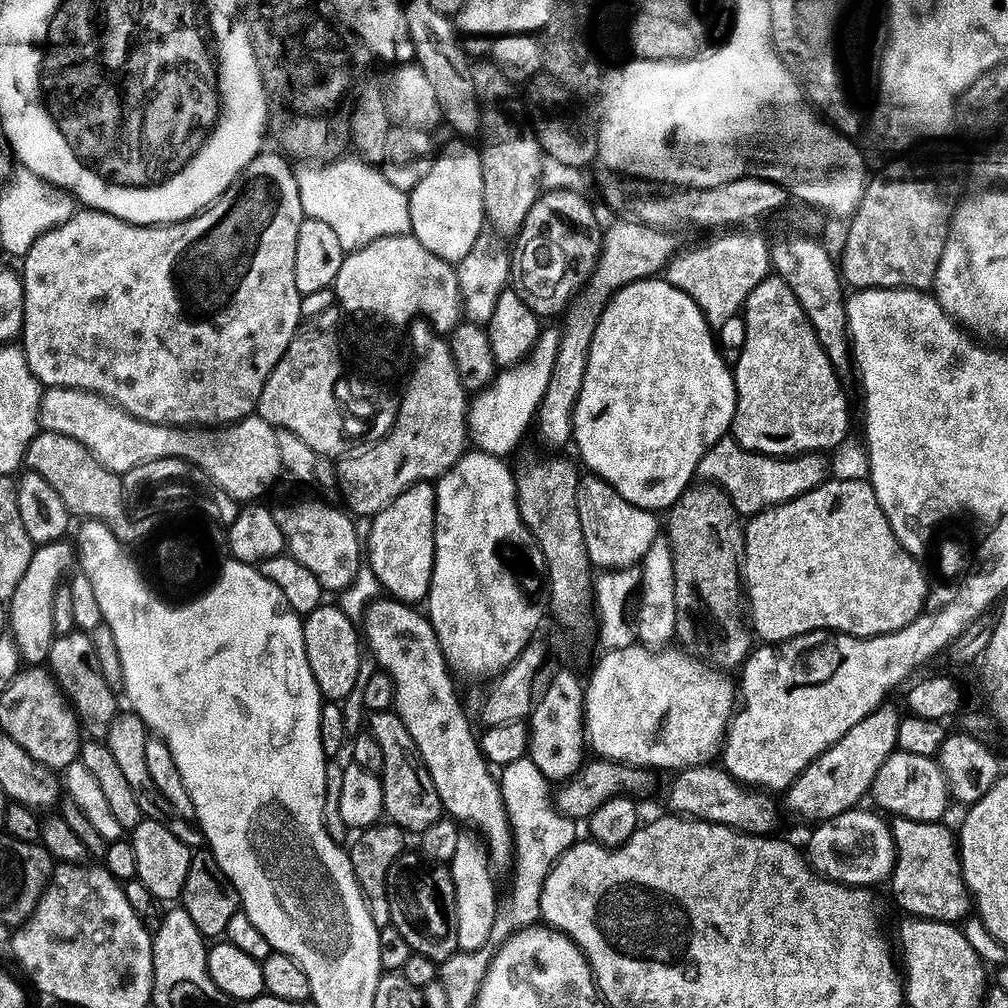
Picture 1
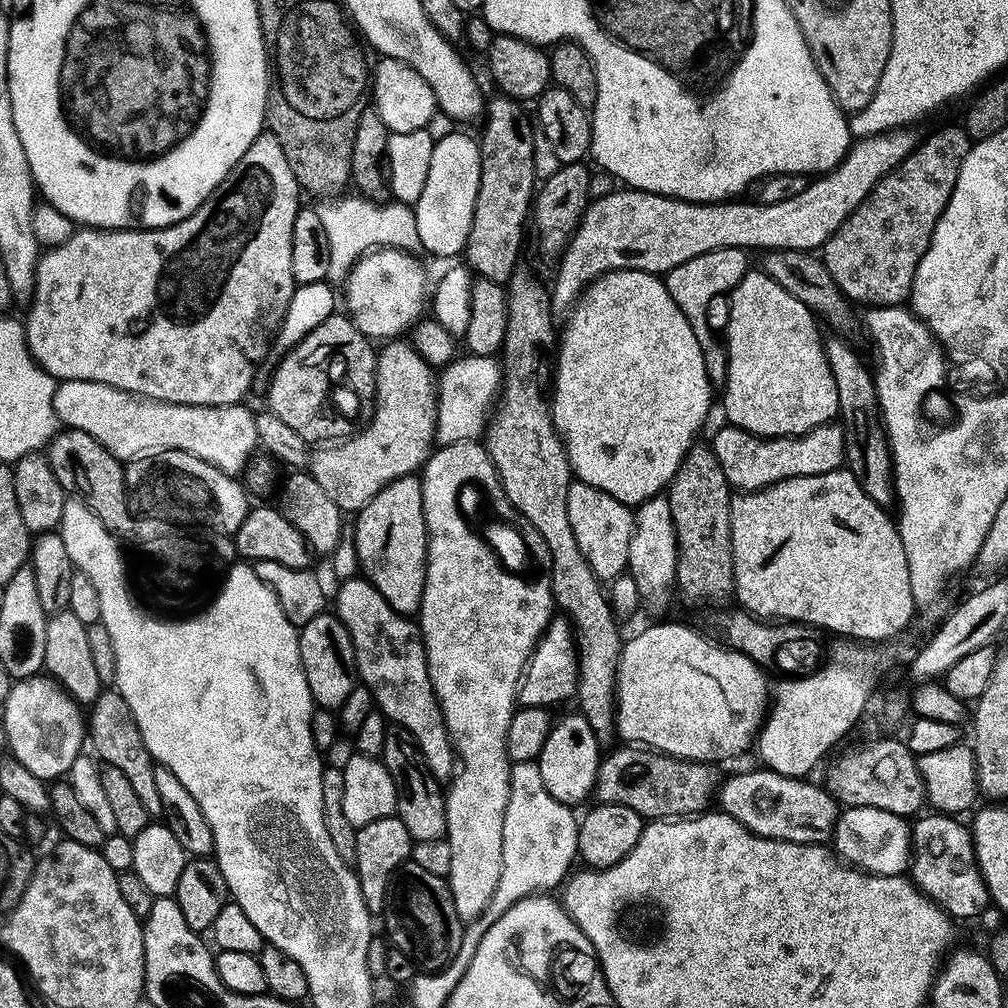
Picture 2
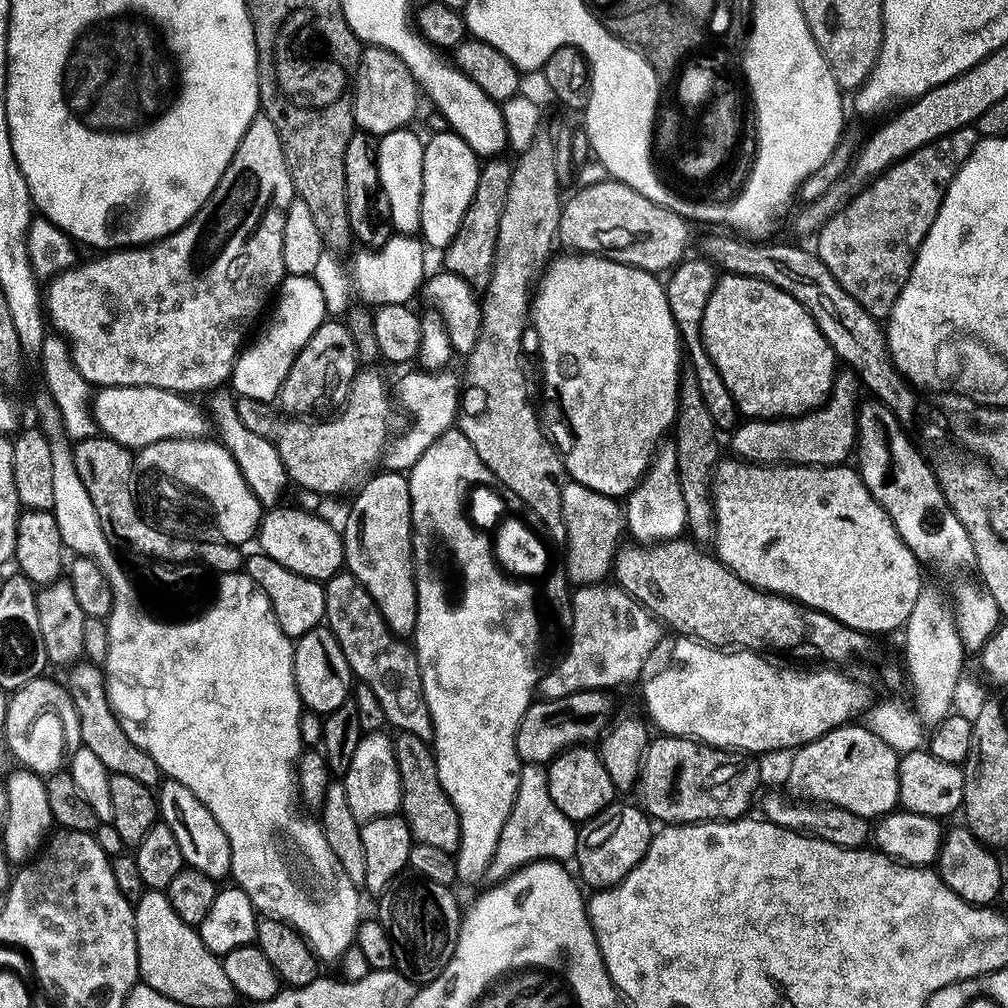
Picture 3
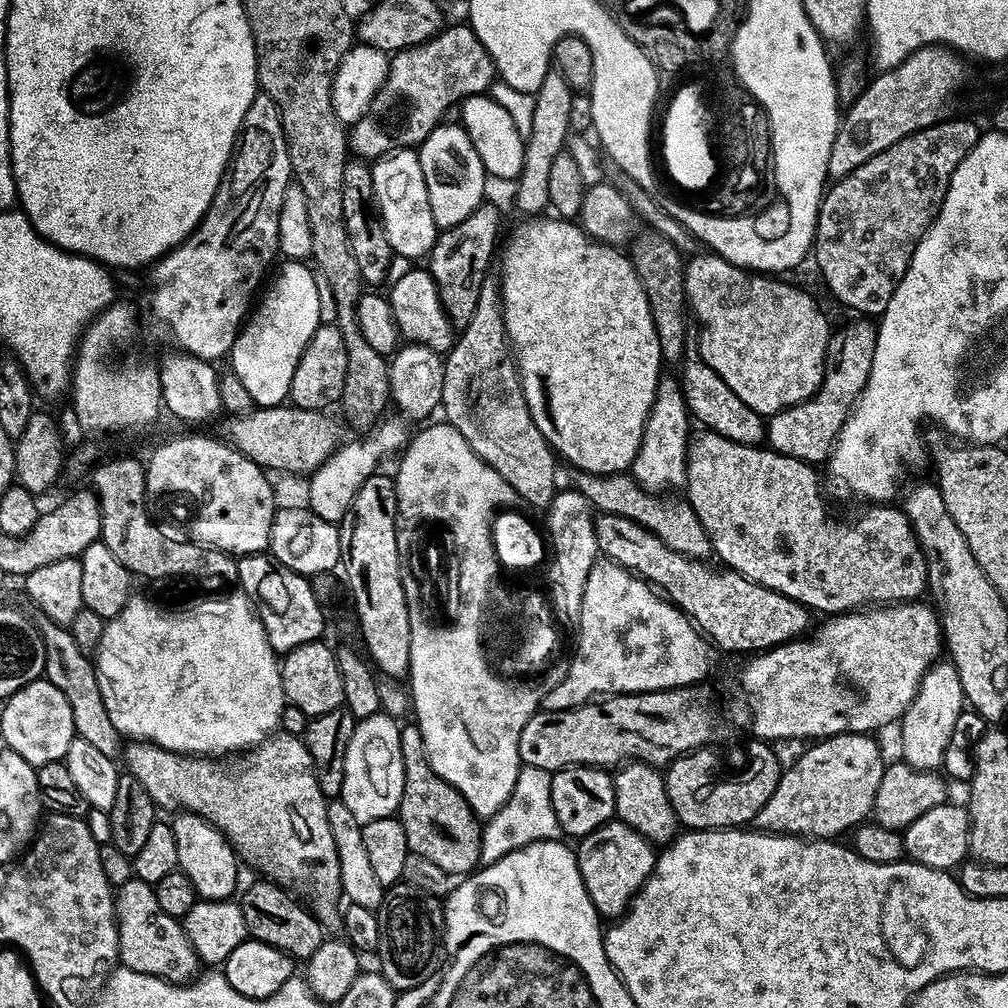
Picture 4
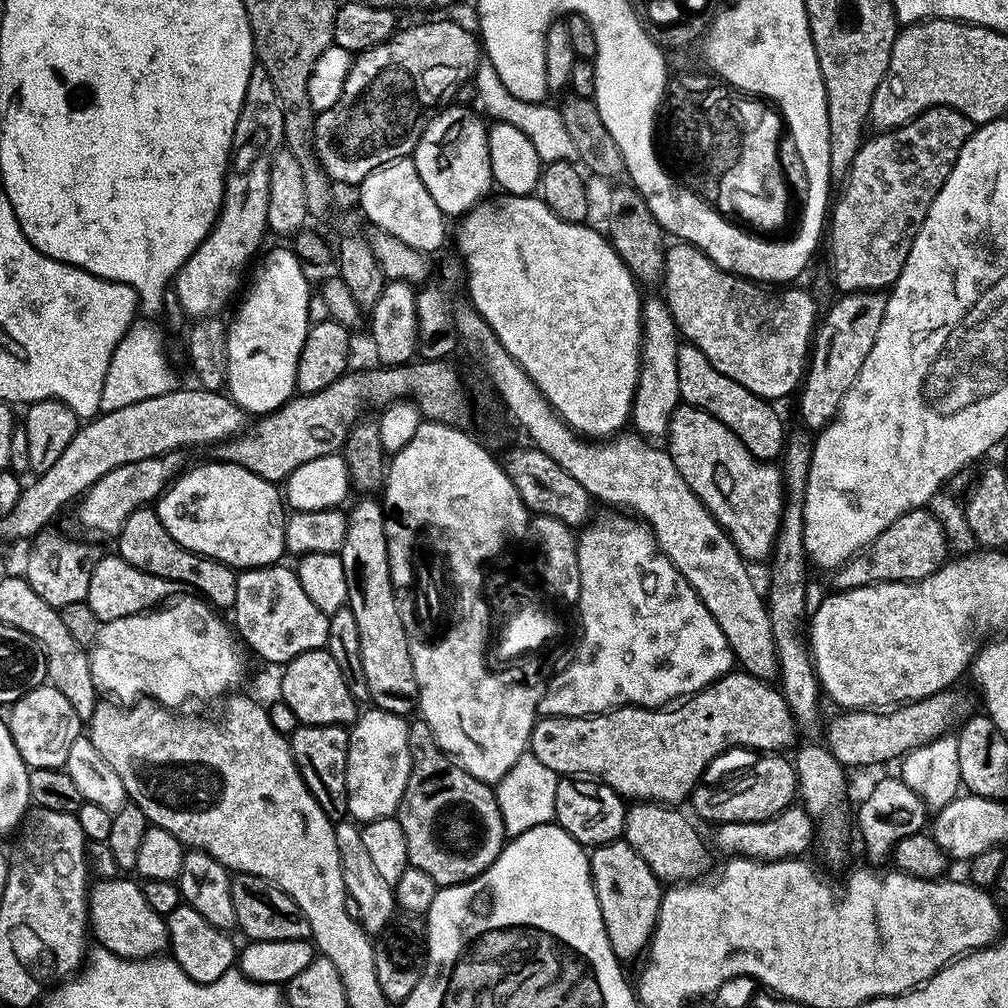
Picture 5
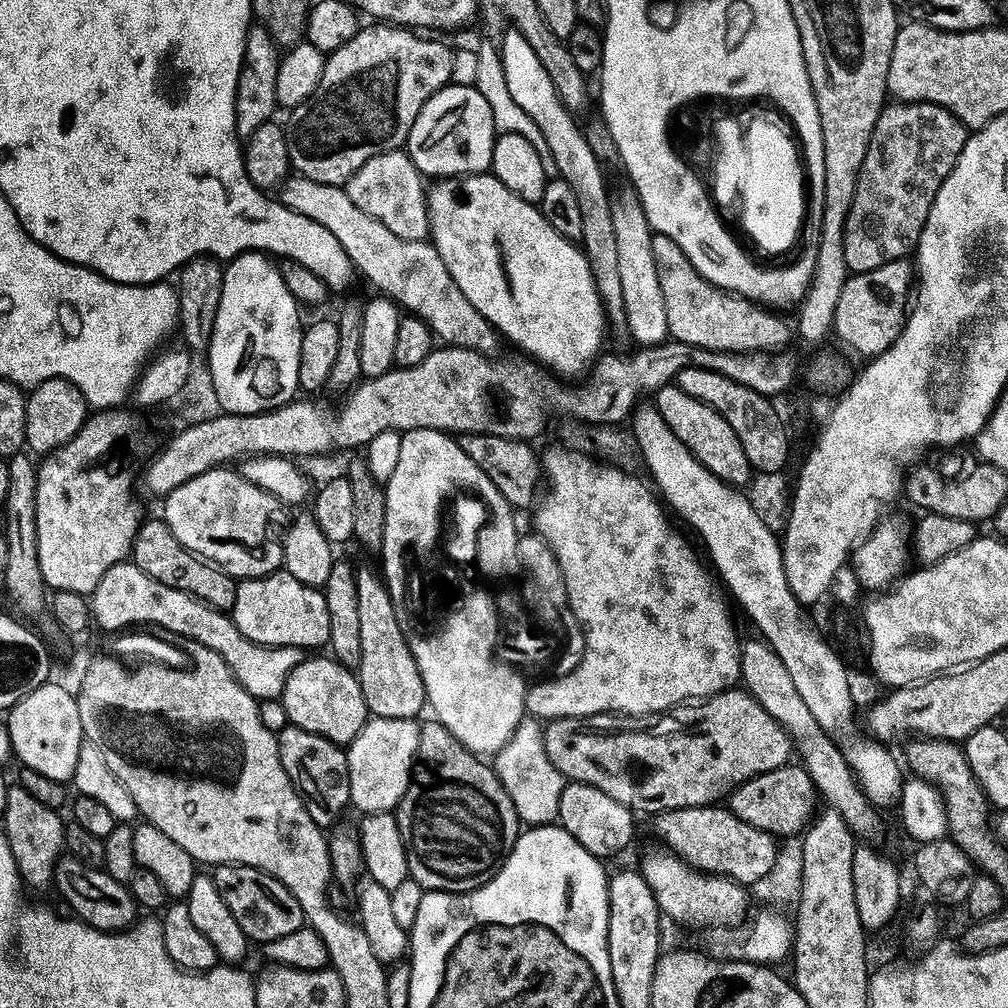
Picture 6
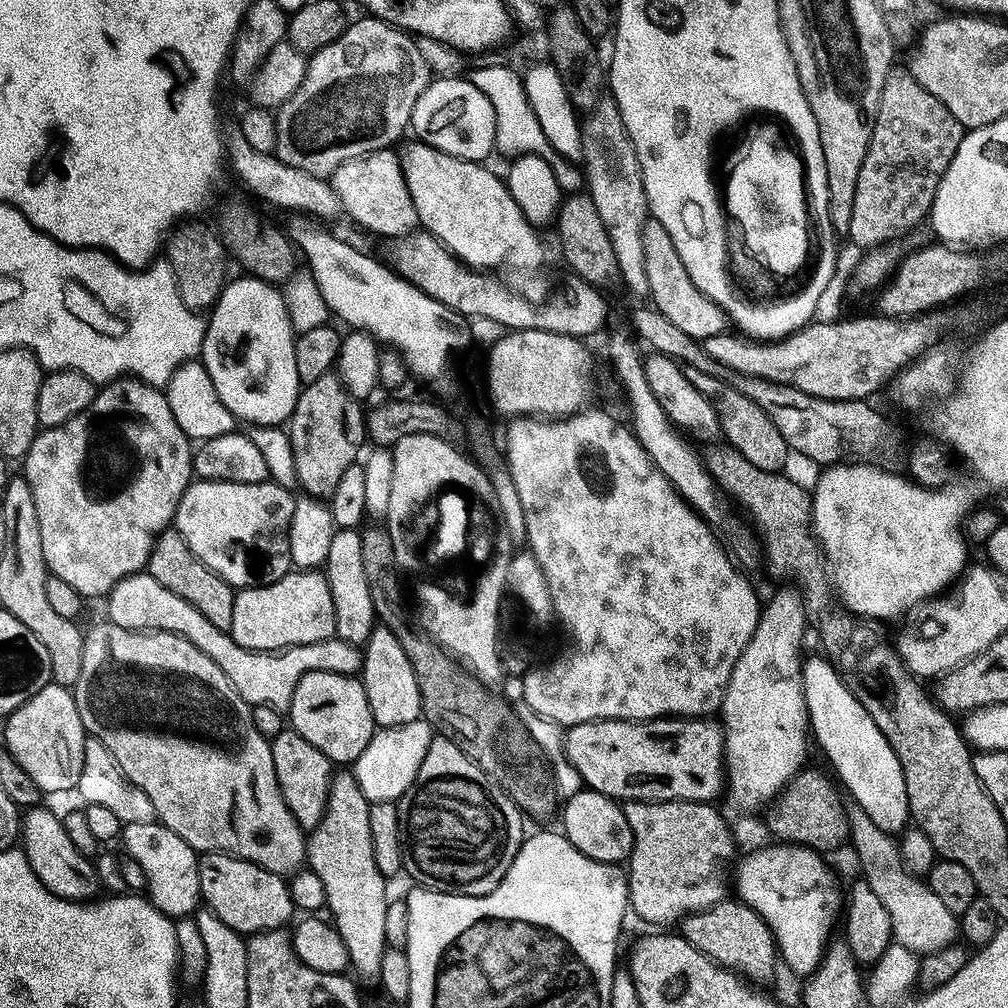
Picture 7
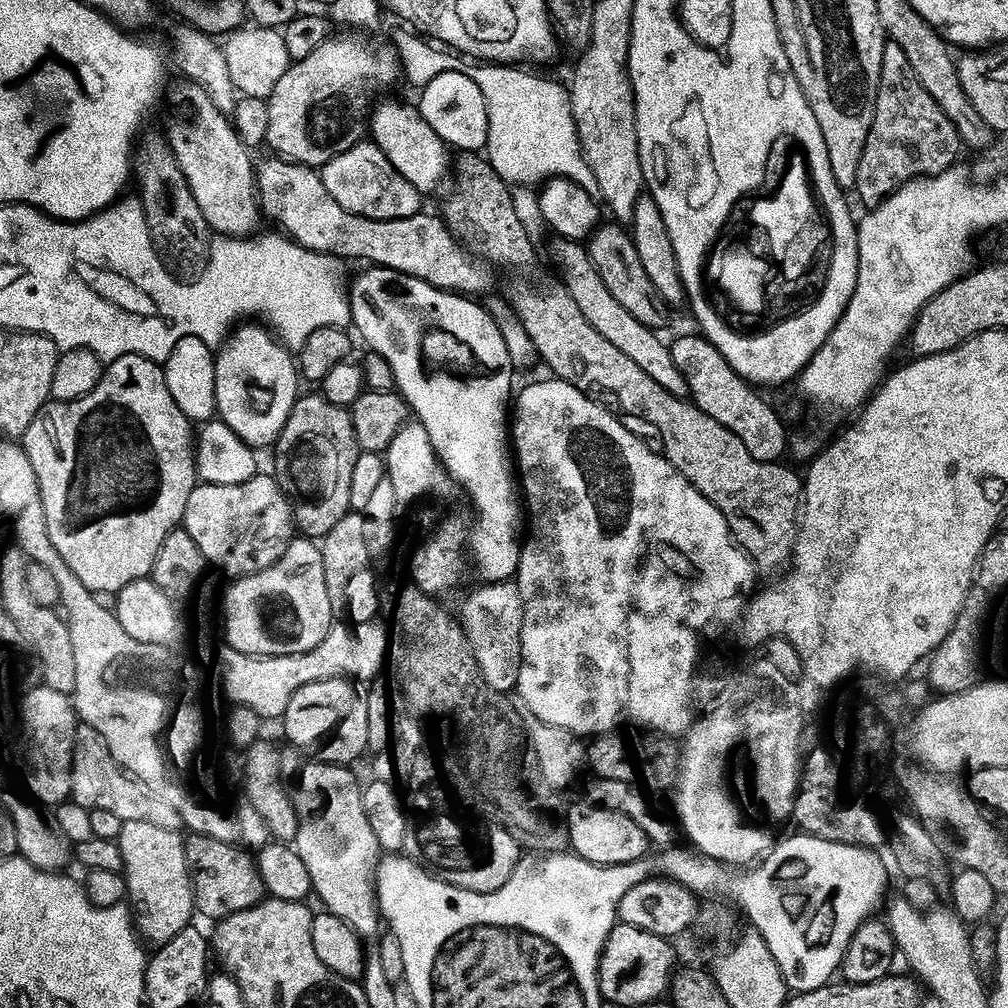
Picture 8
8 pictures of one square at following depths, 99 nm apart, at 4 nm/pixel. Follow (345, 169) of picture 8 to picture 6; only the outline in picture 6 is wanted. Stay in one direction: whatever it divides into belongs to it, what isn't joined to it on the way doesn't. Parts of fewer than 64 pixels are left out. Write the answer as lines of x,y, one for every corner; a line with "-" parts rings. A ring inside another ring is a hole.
407,151
383,152
370,158
370,162
362,165
347,180
346,191
350,194
350,202
354,202
358,210
366,210
370,218
382,222
382,226
398,234
398,238
428,240
426,184
420,180
423,180
422,173
416,169

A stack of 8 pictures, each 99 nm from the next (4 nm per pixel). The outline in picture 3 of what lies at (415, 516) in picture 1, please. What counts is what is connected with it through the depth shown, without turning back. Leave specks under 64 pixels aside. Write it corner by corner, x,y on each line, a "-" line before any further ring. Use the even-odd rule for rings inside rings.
377,471
359,485
356,494
352,509
342,523
347,571
373,598
393,635
397,638
411,637
416,631
418,598
416,568
412,564
412,507
407,475

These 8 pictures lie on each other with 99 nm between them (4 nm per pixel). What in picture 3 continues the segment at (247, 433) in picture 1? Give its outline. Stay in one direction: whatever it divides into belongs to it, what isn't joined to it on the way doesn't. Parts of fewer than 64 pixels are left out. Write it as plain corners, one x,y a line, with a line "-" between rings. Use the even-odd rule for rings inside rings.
122,386
121,388
101,387
91,397
90,409
96,427
105,436
129,450
139,450
154,442
162,442
170,438
191,440
205,435
210,424
205,409
191,404
187,395
179,392
167,392
161,388
139,388
138,386

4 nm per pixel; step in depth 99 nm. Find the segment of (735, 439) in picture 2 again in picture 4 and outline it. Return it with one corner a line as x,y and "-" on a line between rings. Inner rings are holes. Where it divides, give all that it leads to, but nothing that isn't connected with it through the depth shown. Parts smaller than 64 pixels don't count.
856,318
853,324
840,328
828,337
828,359
824,361
824,377
818,390
801,404
767,417
766,444
773,452
804,460
813,466
827,461
846,418
870,378
871,359
876,345
877,325
868,318
-
853,356
856,360
848,360

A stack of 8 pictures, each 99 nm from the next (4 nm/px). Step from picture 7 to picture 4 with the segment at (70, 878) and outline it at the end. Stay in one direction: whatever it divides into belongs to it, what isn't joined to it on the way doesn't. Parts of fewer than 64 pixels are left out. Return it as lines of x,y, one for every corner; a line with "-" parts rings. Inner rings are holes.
134,878
119,888
115,897
119,963
130,970
138,970
138,974
160,976
172,984
189,983
202,965
194,946
190,946
190,938
186,938
183,923
162,910
153,885

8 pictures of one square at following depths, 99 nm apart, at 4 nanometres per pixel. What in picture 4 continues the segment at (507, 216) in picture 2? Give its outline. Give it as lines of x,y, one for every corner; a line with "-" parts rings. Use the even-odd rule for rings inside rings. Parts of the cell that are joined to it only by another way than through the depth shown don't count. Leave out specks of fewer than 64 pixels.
481,202
471,214
462,218
462,222
458,222
458,226
443,229
426,257
428,273
440,287
440,301
446,310
448,321
456,330
464,329
474,315
474,306
478,306
478,294
482,294
482,286
489,279
488,267
492,260
494,264
498,252
498,241
501,239
500,212
488,203

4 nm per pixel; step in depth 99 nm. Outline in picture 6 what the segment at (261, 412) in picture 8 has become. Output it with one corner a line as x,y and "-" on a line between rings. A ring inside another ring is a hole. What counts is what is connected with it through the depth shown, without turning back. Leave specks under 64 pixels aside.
249,250
223,265
222,298
218,298
218,314
214,314
214,330
206,353
206,369
212,375
221,409
233,416
258,415
287,404
297,395
298,354
300,353
301,305
284,281
284,273
271,264
262,251

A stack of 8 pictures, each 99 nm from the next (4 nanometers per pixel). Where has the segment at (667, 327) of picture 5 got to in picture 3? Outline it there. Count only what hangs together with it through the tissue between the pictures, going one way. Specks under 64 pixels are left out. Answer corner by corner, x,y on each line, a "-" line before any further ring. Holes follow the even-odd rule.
661,446
657,448
652,464
644,473
642,479
636,483
636,489
629,492
622,504
625,515
625,529
629,537
645,546
652,543
660,543
663,540
679,539
687,529
686,502
682,498
682,482
678,476
678,458
676,449
672,446

